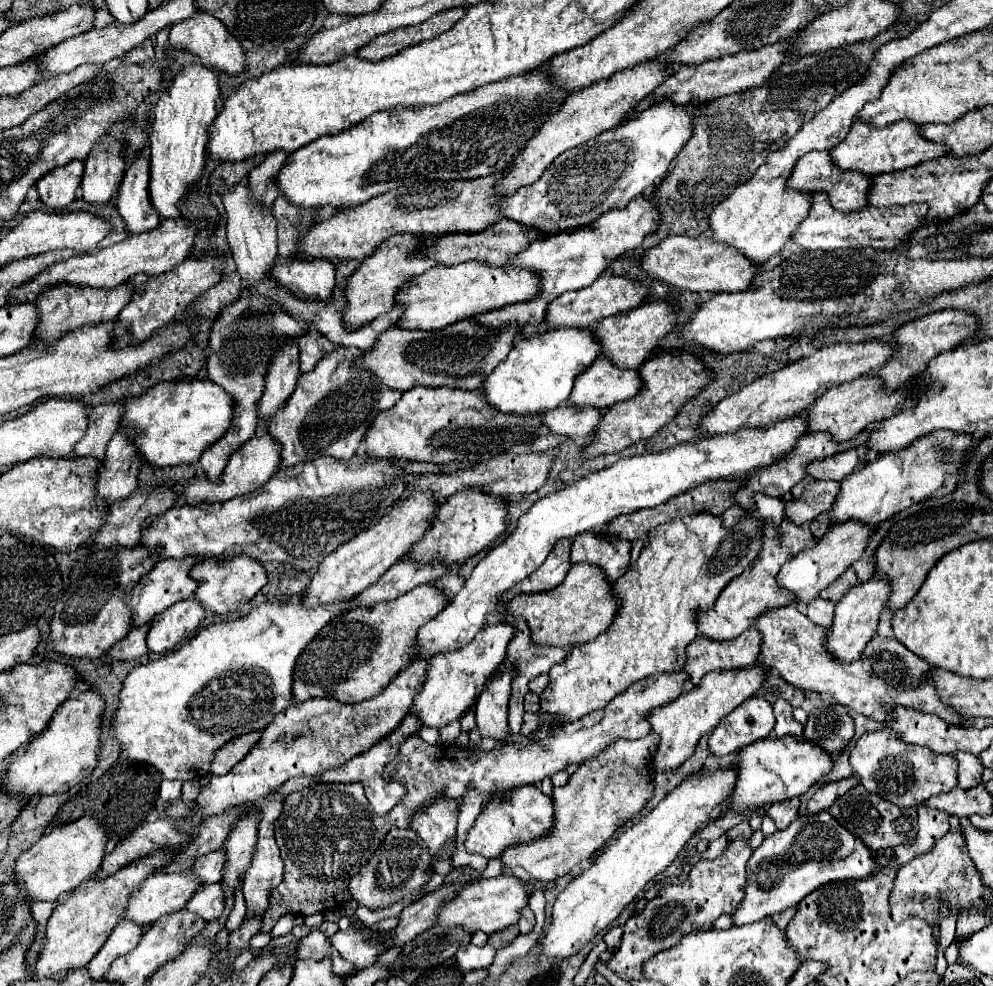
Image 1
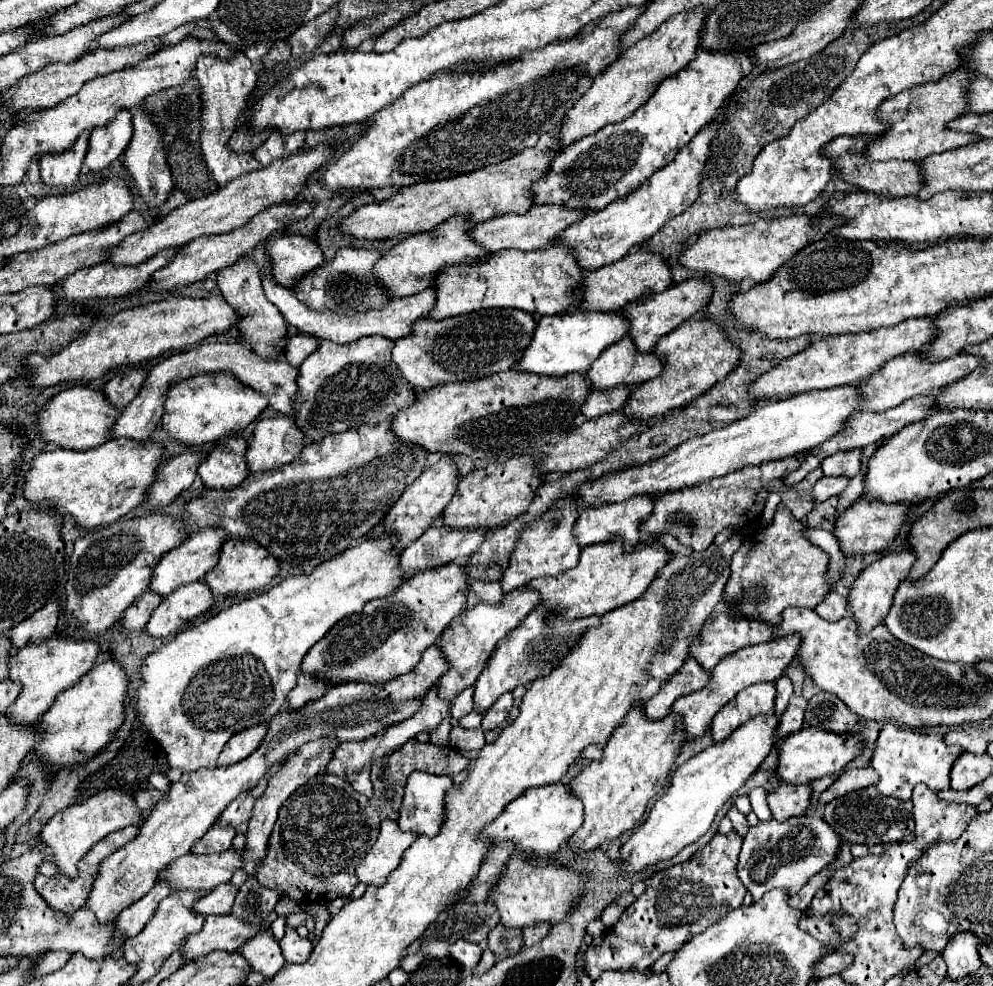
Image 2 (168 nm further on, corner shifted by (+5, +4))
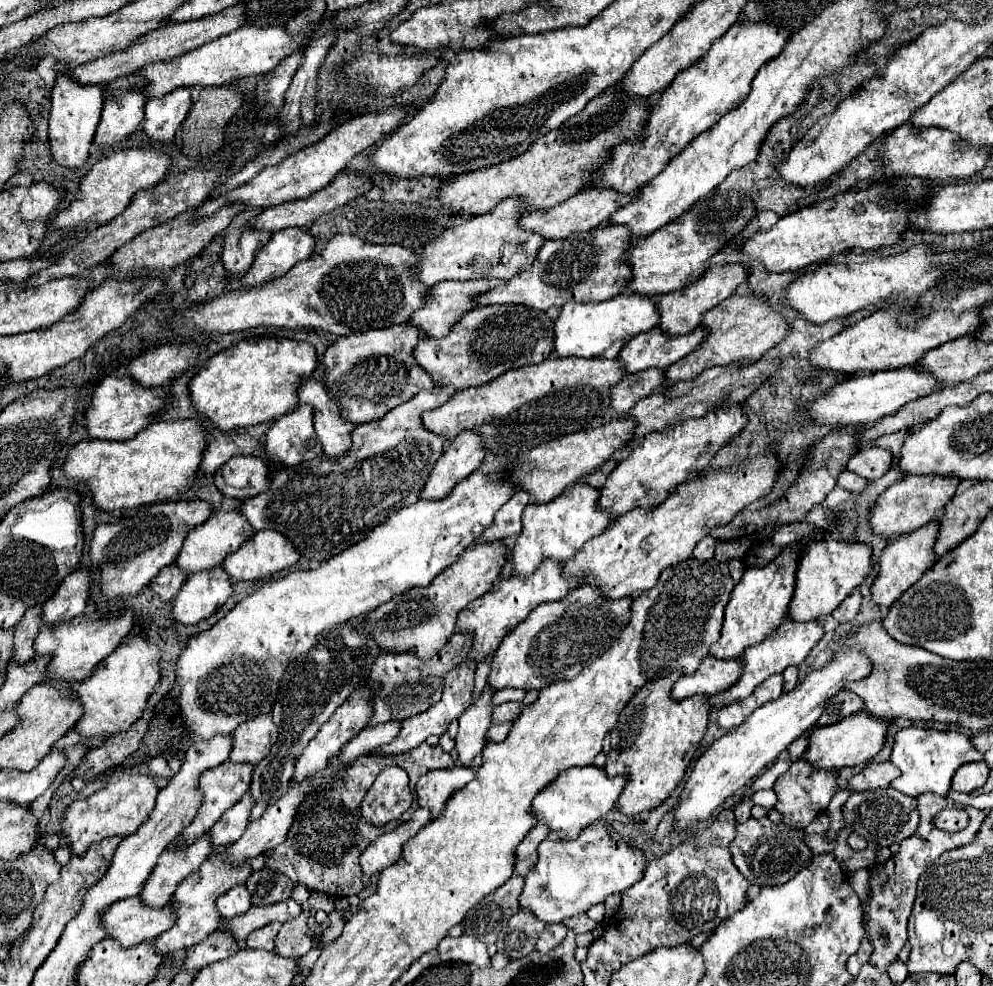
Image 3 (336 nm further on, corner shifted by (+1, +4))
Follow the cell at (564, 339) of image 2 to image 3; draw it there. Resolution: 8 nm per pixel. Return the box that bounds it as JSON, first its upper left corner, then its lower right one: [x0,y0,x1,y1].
[554,292,658,360]

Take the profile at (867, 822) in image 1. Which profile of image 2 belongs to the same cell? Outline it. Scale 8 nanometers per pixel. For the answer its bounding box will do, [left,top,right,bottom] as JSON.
[824,786,914,846]

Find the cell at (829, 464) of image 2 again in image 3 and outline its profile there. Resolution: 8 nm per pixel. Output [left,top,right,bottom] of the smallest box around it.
[848,446,892,480]

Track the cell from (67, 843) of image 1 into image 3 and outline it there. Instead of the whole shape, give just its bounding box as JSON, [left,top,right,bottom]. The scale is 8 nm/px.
[62,774,158,854]

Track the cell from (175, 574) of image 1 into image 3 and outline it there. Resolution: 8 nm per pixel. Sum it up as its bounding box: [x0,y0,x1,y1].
[176,510,254,574]

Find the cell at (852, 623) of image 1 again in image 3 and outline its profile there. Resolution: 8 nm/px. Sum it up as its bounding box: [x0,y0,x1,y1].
[872,520,940,608]

